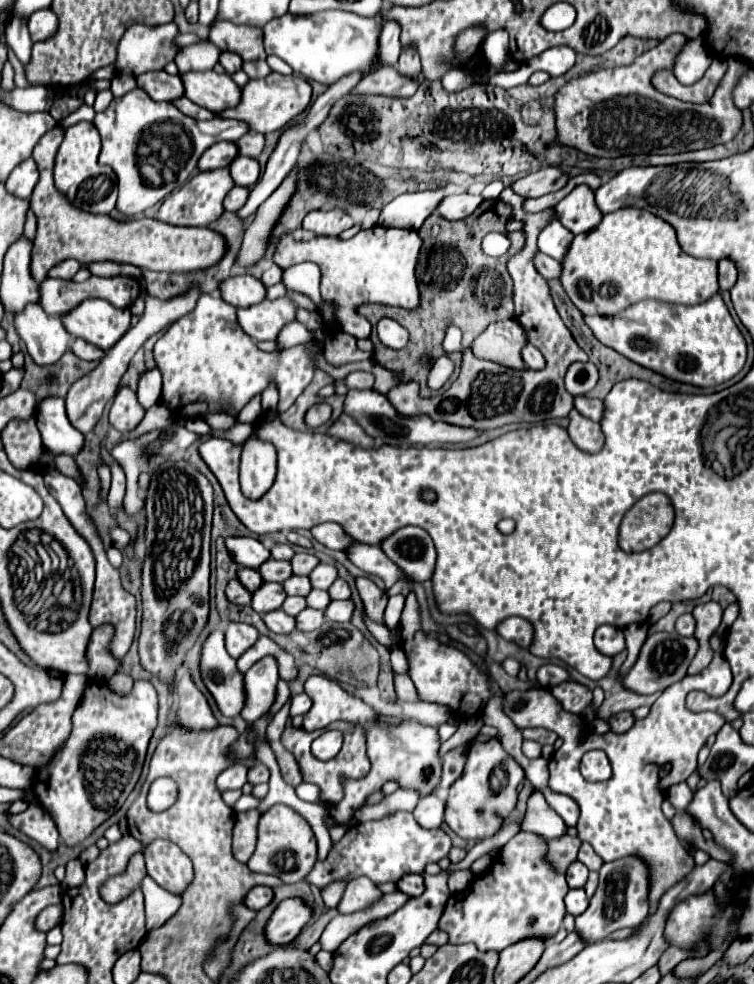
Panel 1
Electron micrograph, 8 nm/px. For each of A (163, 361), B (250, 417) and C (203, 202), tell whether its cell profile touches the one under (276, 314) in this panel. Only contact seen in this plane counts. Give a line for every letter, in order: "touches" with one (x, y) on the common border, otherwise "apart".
A: touches (241, 328)
B: apart
C: apart

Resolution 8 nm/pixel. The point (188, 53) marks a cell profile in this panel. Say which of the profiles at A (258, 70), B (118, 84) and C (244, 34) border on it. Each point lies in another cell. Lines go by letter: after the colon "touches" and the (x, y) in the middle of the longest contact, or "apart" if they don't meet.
A: apart
B: apart
C: touches (215, 45)

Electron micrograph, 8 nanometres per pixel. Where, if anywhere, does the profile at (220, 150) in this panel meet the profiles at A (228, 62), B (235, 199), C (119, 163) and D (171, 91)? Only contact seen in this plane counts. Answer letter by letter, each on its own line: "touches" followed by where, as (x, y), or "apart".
A: apart
B: apart
C: touches (208, 147)
D: apart

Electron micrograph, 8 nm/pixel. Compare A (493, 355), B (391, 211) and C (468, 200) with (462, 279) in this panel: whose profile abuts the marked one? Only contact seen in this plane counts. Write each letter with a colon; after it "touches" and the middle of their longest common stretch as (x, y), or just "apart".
A: touches (487, 326)
B: touches (425, 220)
C: touches (460, 219)

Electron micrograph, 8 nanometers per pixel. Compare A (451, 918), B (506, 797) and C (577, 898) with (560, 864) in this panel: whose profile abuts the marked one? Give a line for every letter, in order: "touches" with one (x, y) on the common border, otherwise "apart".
A: touches (550, 861)
B: apart
C: apart

